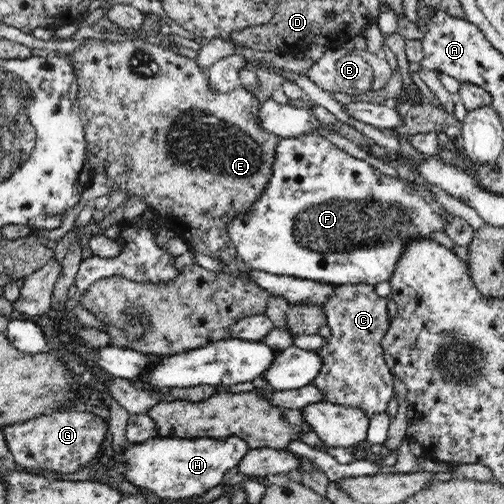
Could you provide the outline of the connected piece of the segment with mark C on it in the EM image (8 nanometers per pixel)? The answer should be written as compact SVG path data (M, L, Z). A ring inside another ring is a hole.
M339 285L322 306L330 336L316 351L320 355L320 370L310 382L320 389L322 399L335 405L362 410L368 422L384 414L394 399L394 374L384 356L383 340L390 328L388 300L374 291L374 285Z

